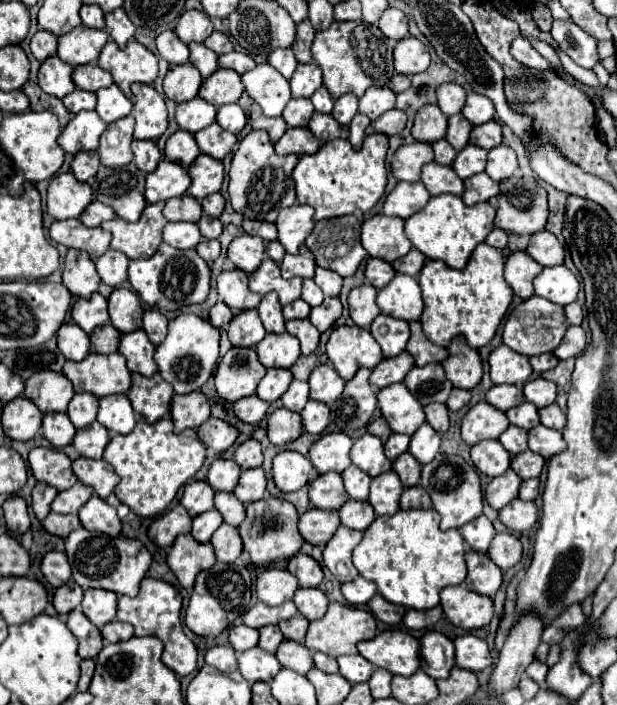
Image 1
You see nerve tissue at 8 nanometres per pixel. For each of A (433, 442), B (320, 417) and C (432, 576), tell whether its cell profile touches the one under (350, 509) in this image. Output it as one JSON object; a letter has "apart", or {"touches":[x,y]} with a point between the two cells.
{"A":"apart","B":"apart","C":{"touches":[370,525]}}

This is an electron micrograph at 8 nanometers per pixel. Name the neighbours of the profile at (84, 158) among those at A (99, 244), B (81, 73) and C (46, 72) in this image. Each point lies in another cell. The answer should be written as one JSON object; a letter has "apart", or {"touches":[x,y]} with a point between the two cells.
{"A":"apart","B":"apart","C":"apart"}

